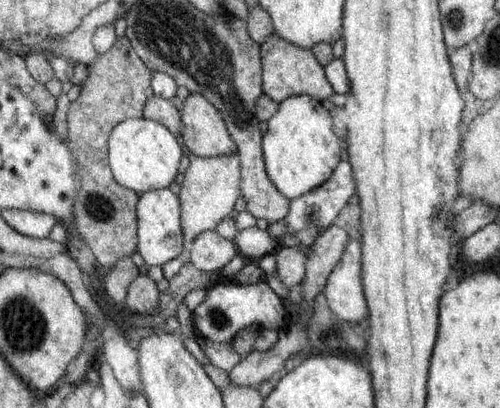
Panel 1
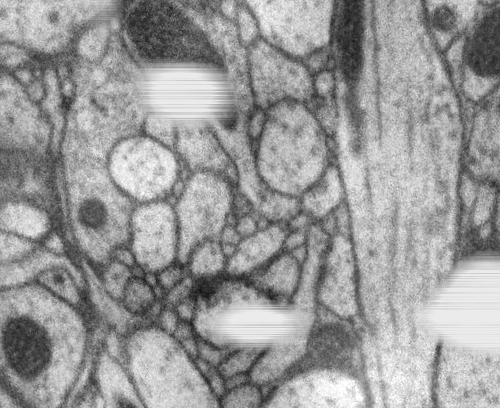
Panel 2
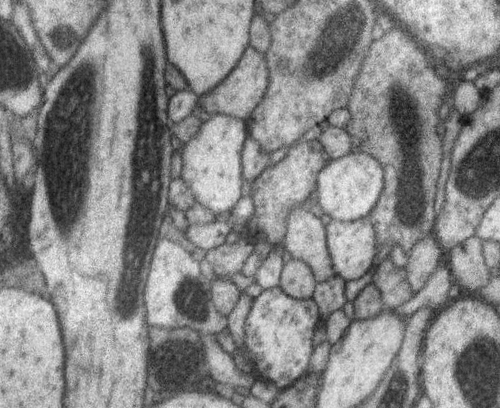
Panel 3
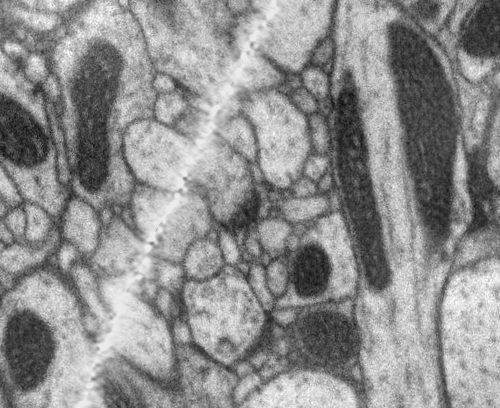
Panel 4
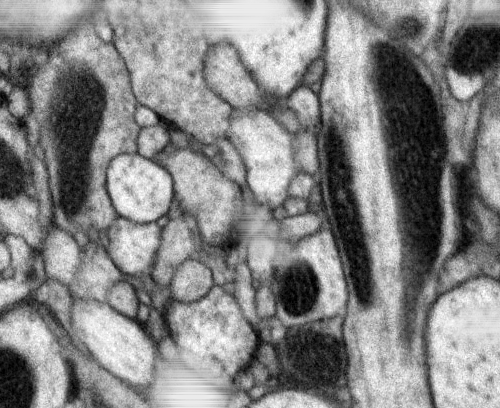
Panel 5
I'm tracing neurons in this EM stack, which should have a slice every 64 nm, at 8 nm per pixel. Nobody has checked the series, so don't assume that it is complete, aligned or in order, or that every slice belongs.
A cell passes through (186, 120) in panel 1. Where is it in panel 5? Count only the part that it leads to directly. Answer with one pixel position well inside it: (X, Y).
(219, 204)

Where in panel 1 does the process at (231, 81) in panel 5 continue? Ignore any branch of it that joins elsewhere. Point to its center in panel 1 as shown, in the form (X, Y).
(288, 71)

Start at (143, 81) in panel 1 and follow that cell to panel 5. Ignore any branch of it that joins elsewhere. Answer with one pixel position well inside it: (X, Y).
(83, 98)

